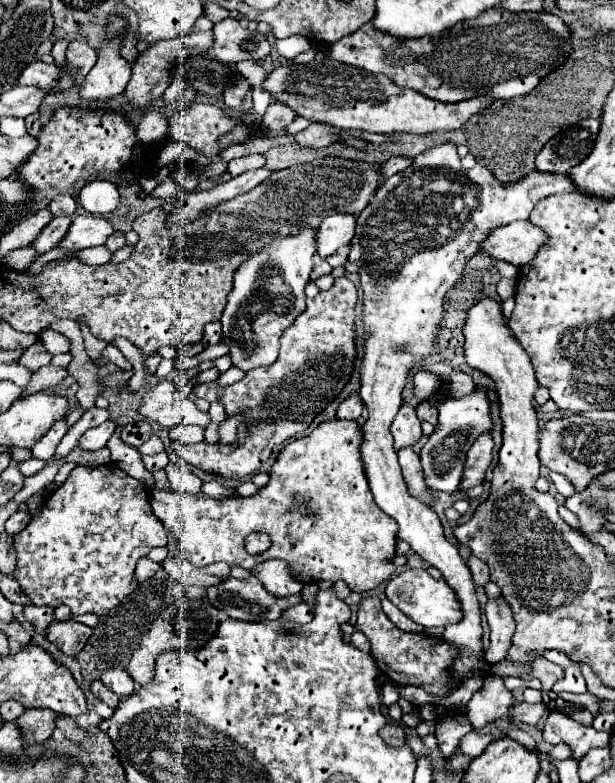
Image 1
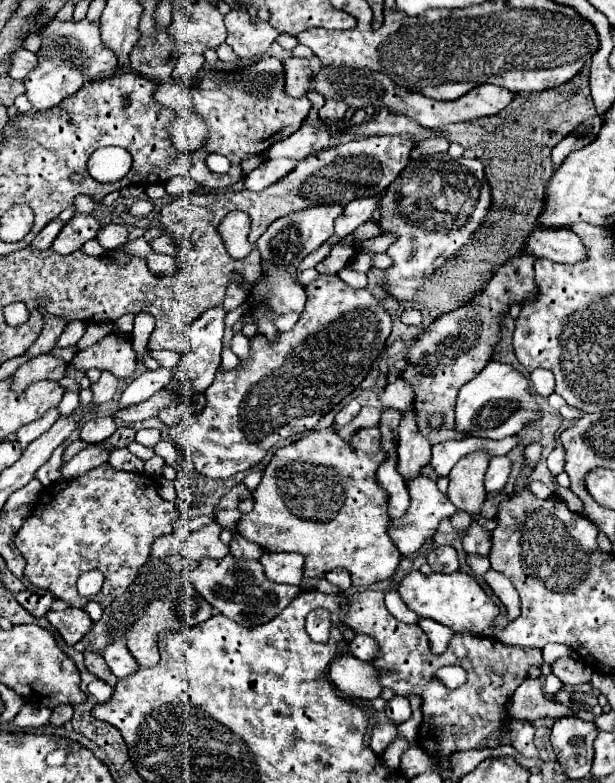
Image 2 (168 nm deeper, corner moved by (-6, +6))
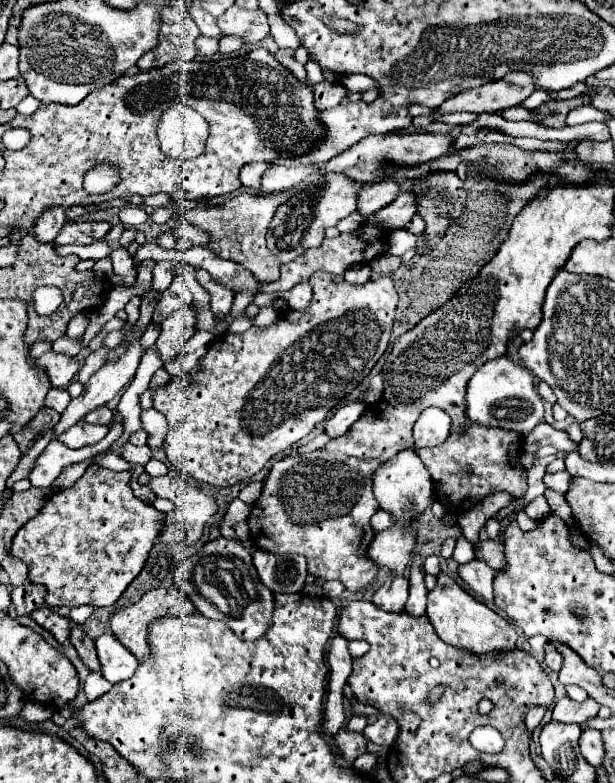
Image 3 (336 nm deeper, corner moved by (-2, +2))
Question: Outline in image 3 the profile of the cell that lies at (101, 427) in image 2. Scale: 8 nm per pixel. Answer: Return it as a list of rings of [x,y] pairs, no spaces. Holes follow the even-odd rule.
[[[80,422],[66,430],[58,440],[62,440],[68,448],[82,448],[100,442],[108,434],[108,426],[96,426],[88,422]]]

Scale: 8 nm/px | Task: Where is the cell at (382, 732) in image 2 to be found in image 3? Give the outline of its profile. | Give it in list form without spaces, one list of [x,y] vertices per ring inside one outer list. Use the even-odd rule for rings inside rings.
[[[346,726],[338,730],[338,734],[334,736],[334,744],[338,746],[338,752],[350,760],[368,750],[368,738],[362,732],[350,732]]]

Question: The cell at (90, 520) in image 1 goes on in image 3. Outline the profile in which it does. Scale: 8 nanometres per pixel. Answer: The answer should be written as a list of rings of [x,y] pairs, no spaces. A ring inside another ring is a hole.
[[[88,466],[84,476],[72,488],[54,492],[46,500],[44,508],[18,530],[10,552],[28,566],[30,582],[46,586],[48,606],[112,606],[128,584],[140,574],[150,548],[162,532],[162,526],[164,514],[134,496],[128,472]]]

